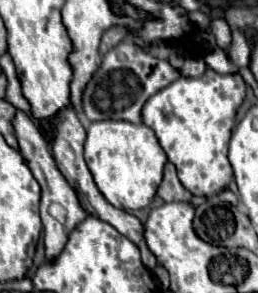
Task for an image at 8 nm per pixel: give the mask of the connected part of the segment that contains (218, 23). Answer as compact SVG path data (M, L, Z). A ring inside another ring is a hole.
M215 18L210 21L211 30L216 38L216 44L220 48L223 48L225 52L228 54L228 48L232 40L231 31L226 23L226 21L222 18Z

